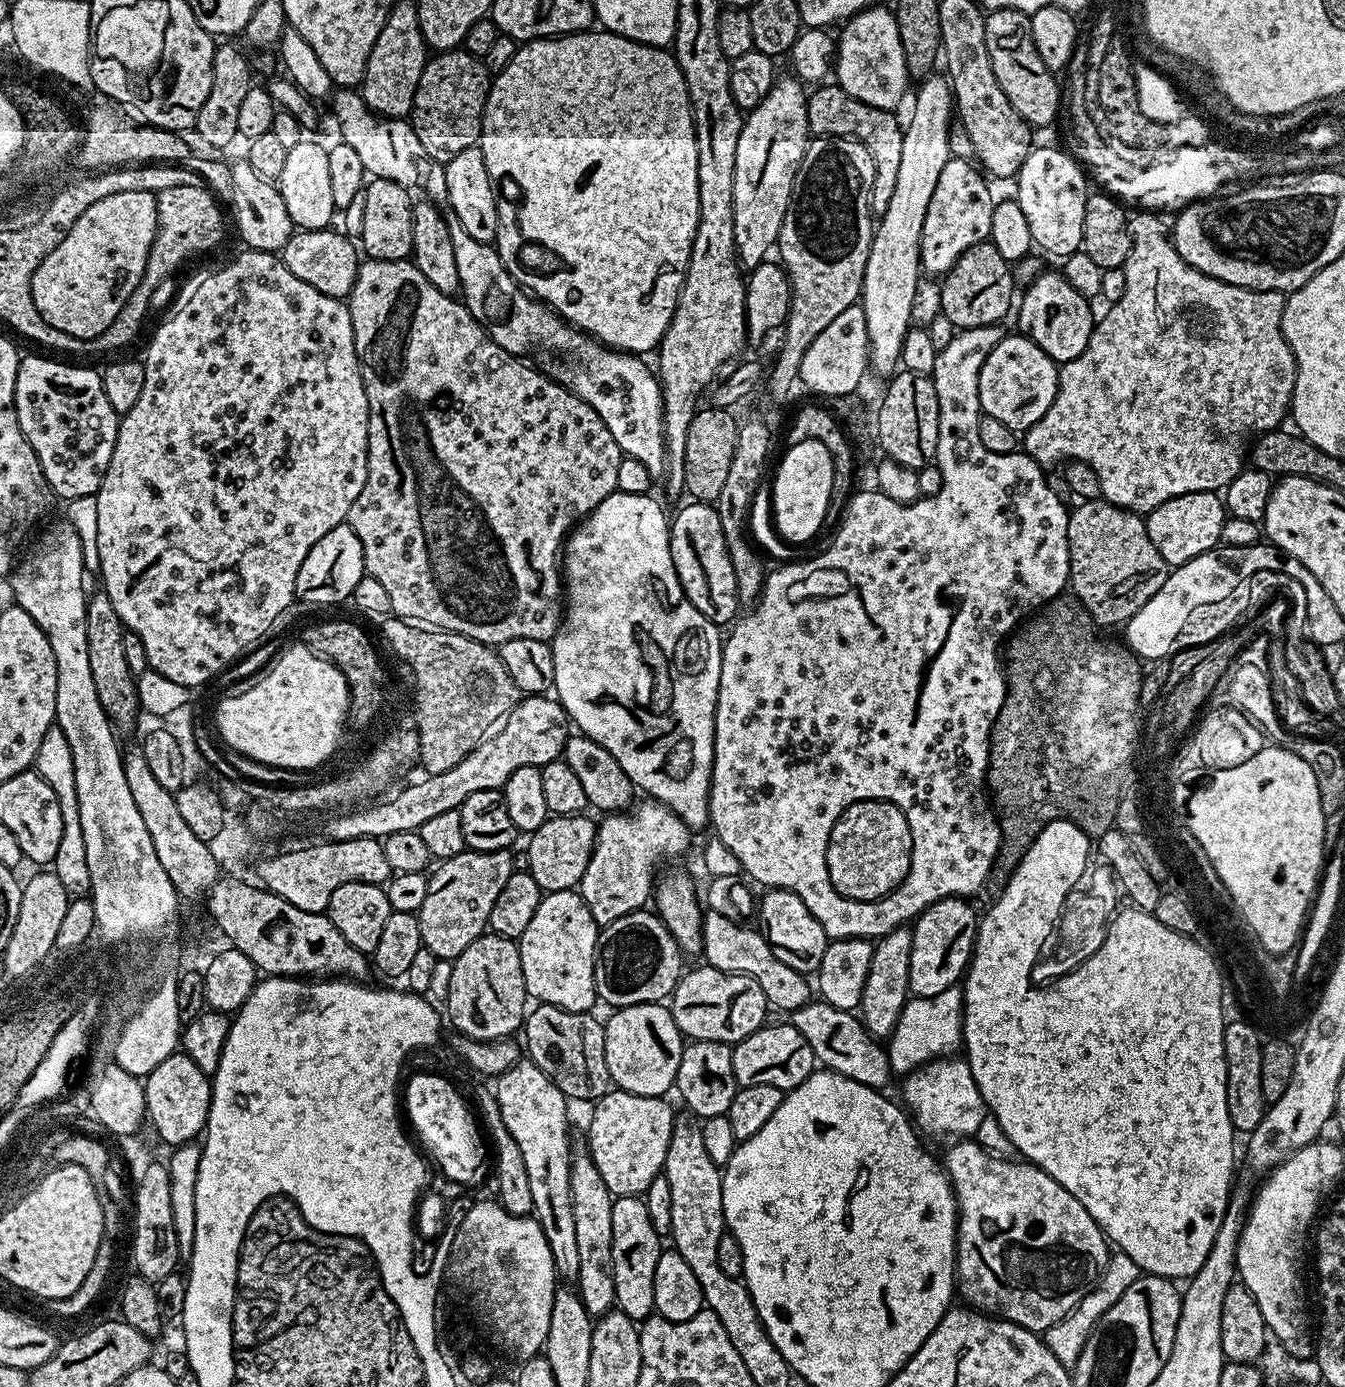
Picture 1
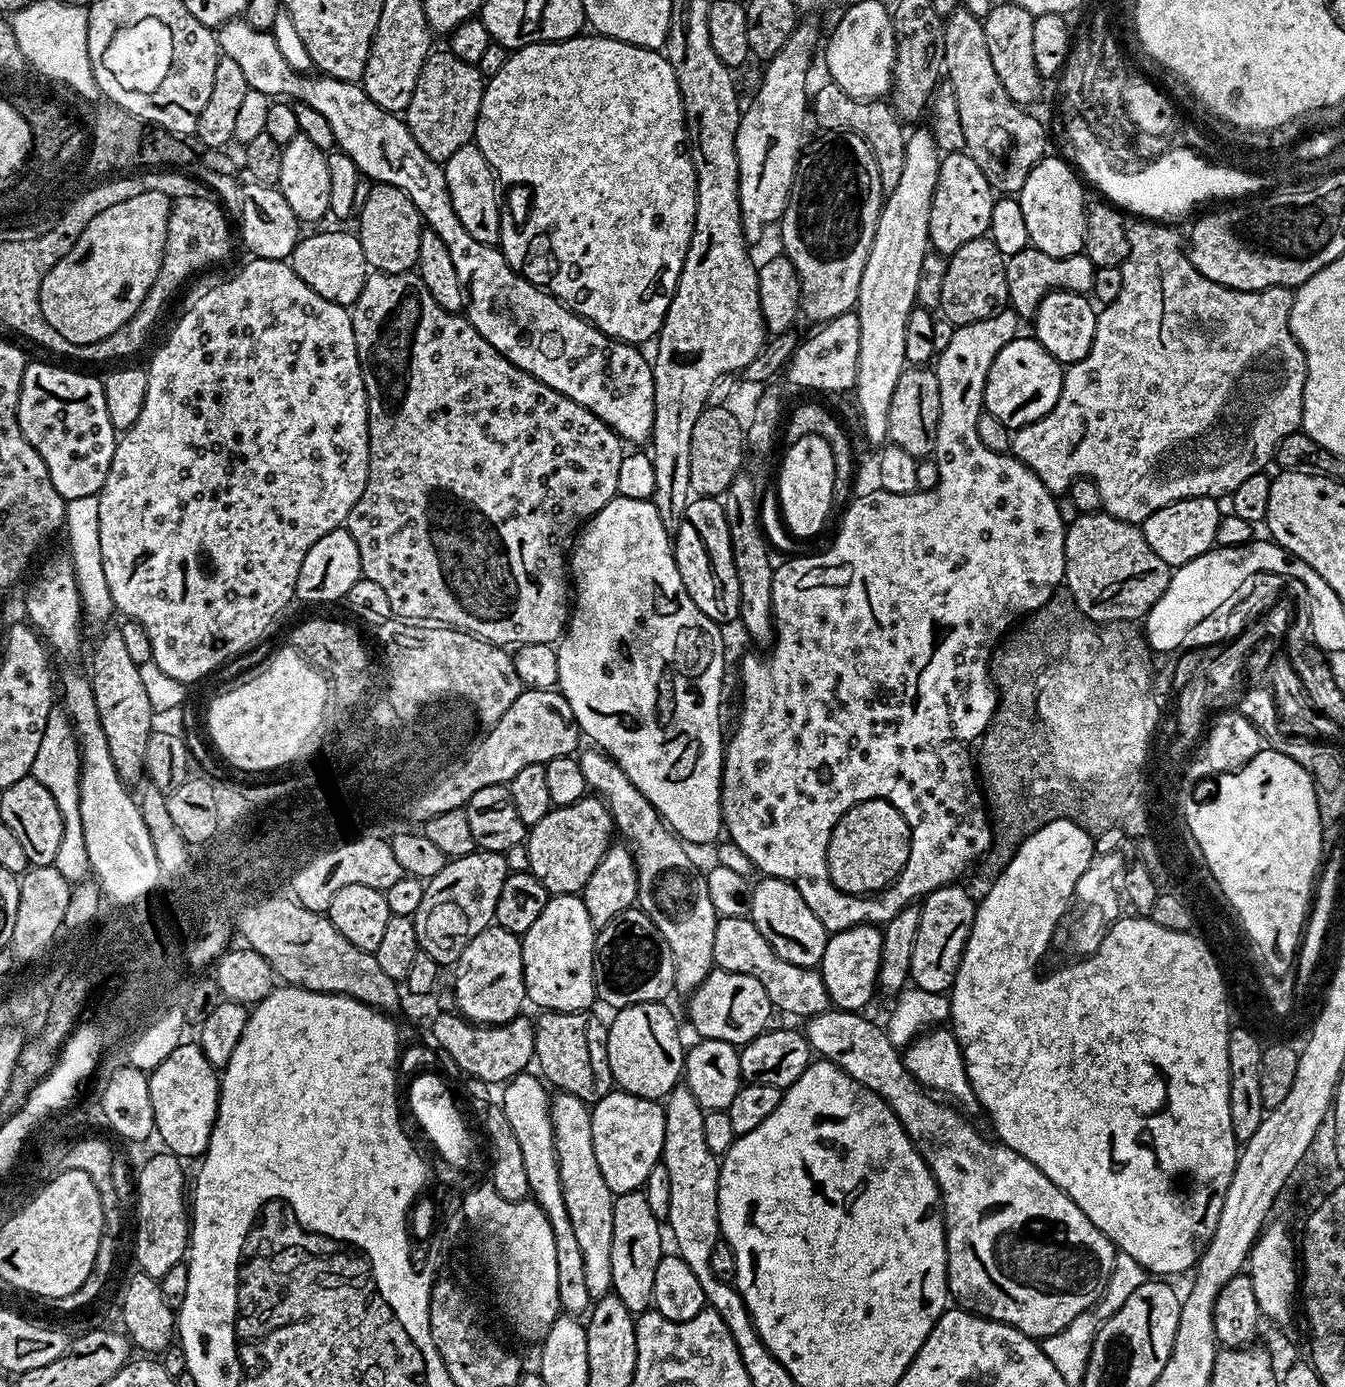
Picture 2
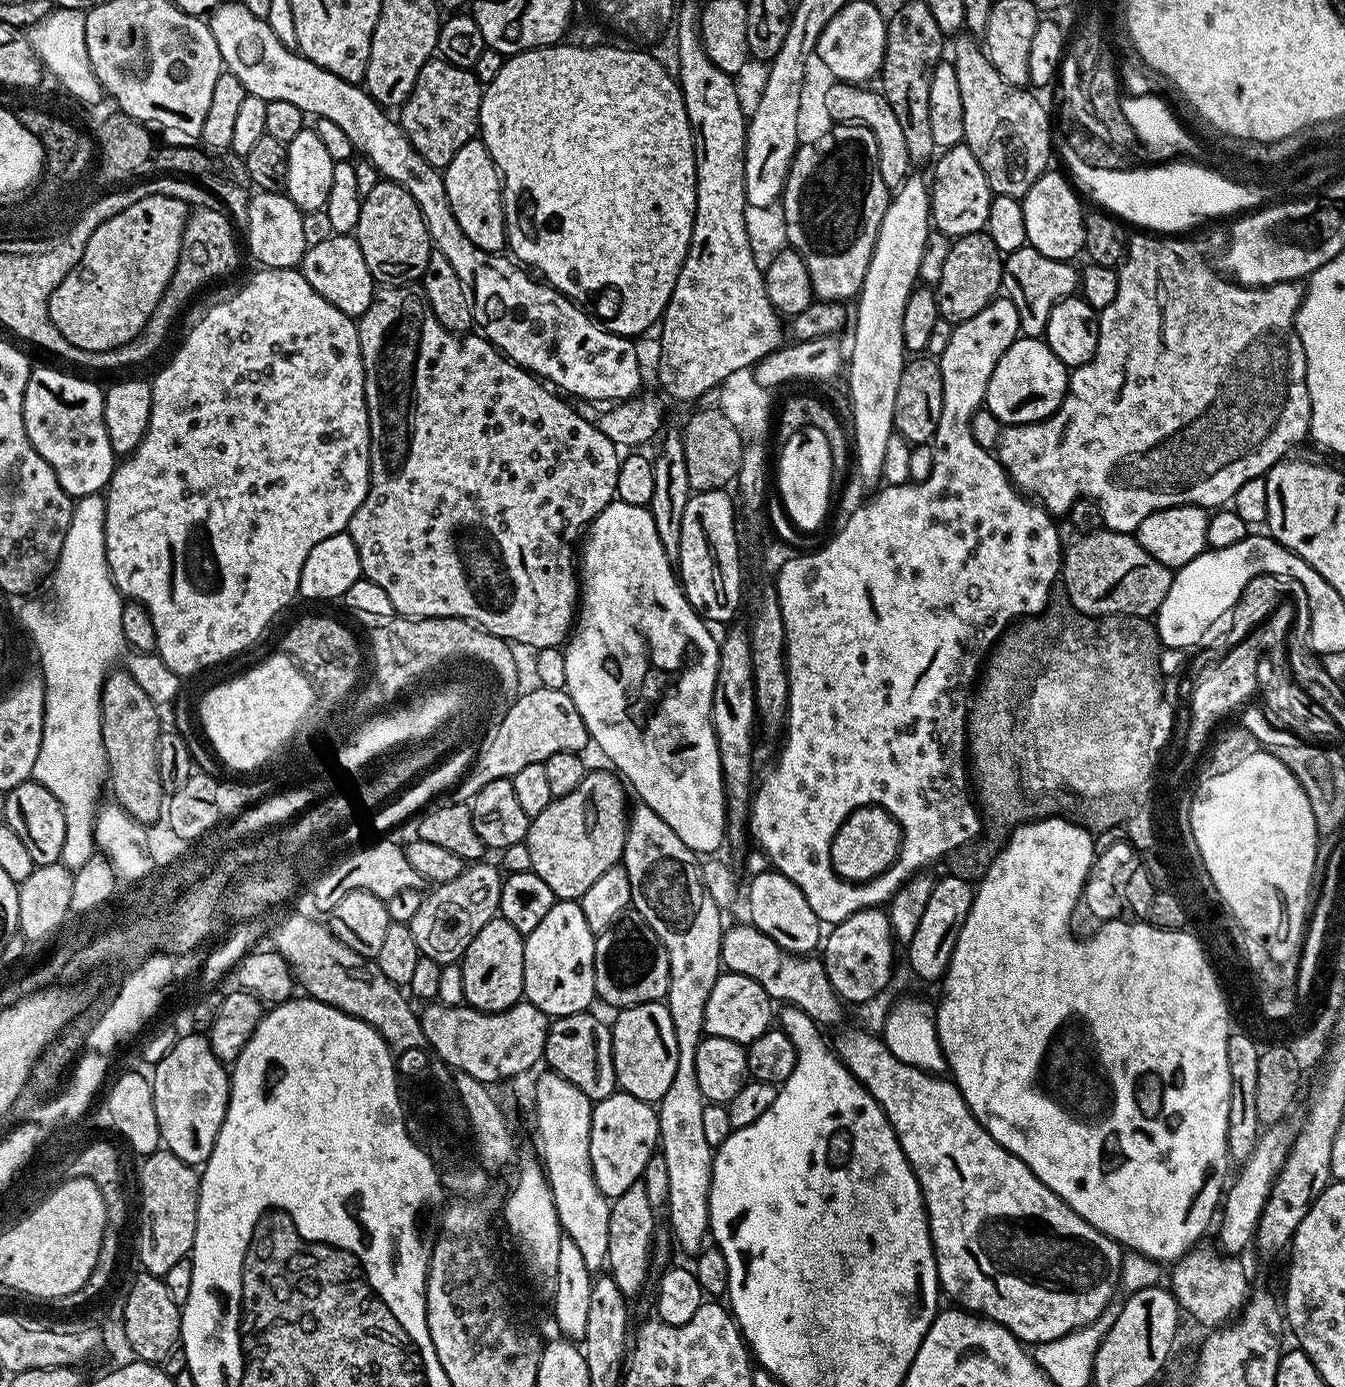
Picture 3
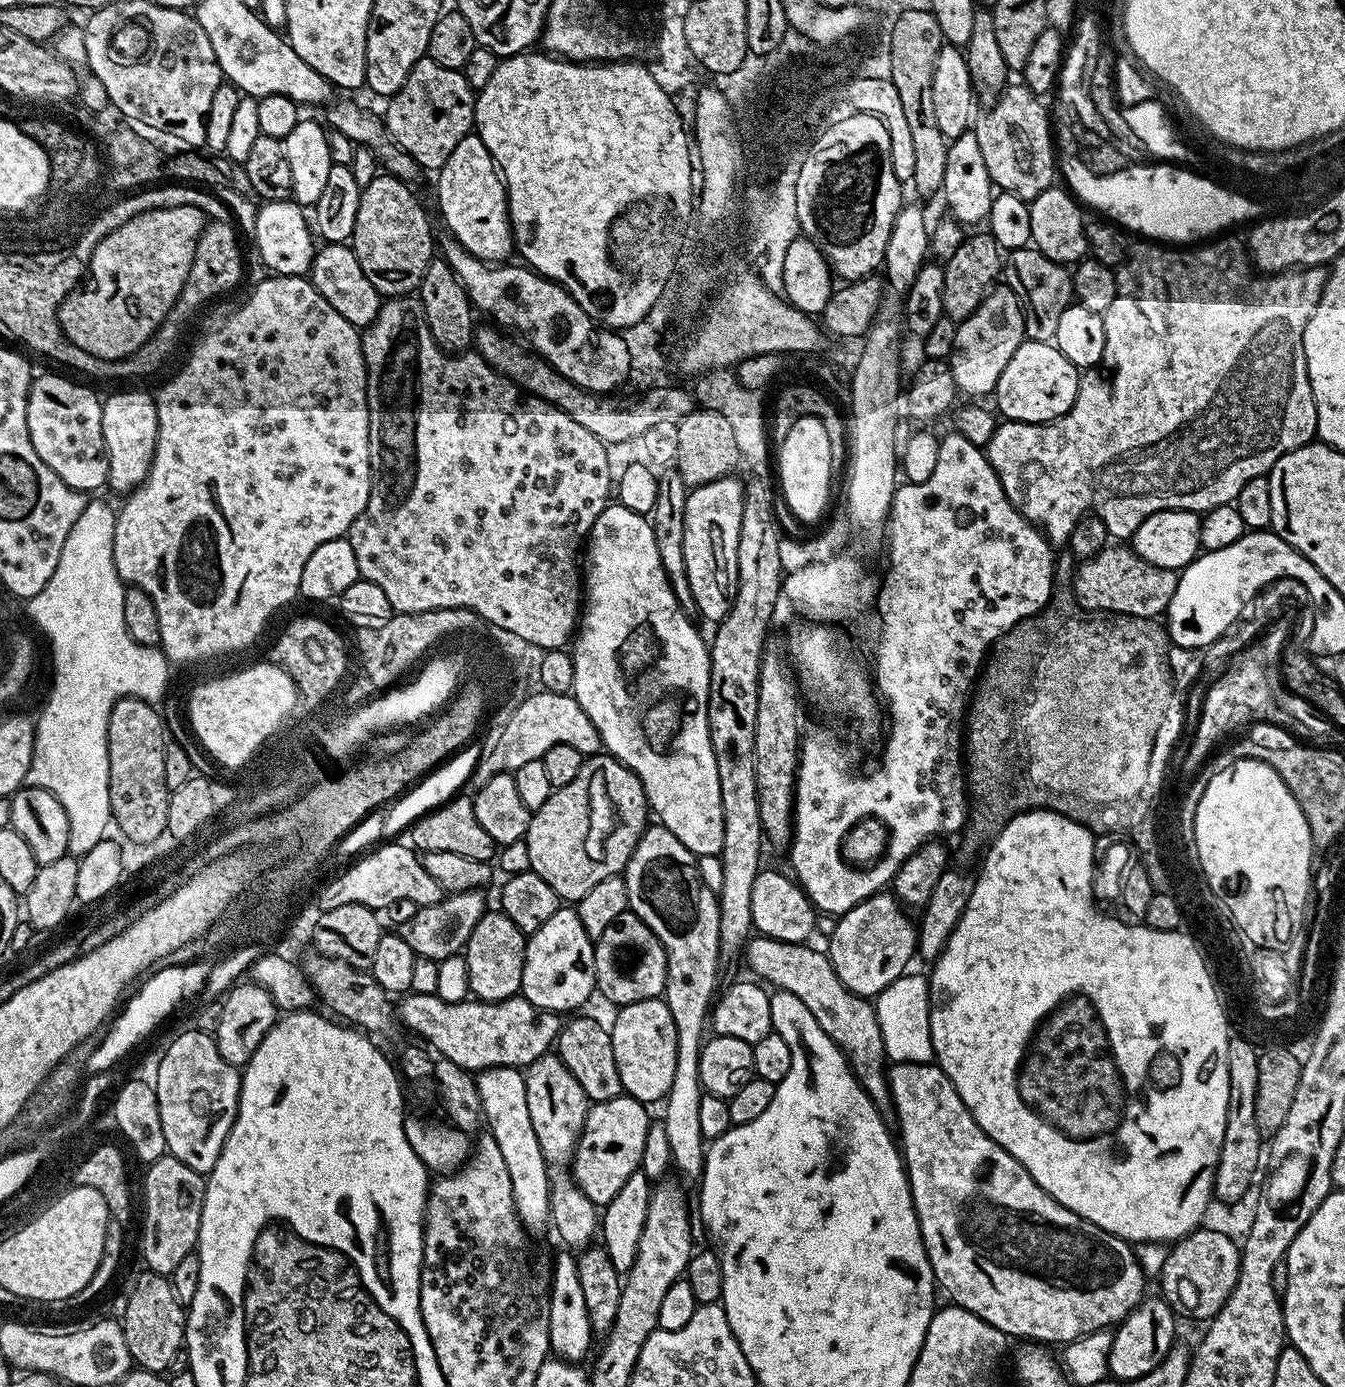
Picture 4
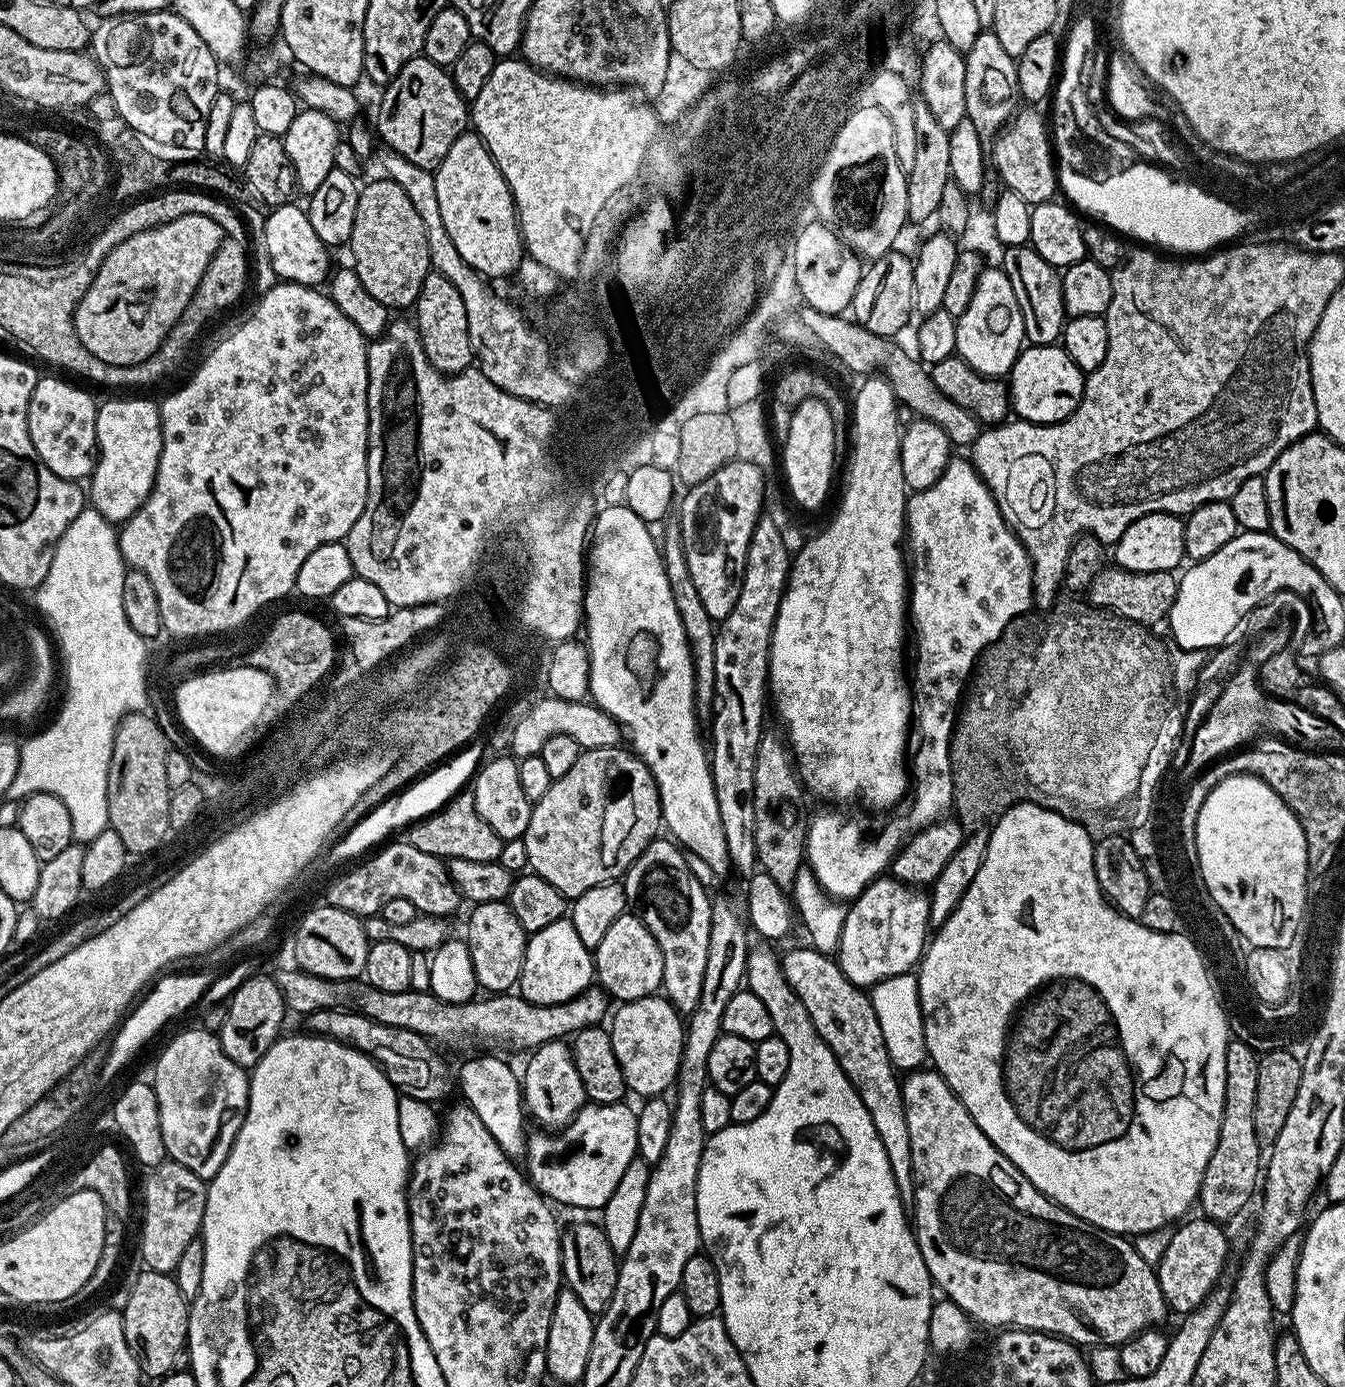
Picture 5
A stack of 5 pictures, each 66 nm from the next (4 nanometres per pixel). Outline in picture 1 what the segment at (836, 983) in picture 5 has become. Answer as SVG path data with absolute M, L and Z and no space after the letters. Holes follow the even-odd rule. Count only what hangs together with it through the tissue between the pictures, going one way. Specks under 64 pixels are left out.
M711 910L703 913L704 921L702 922L702 956L711 967L722 970L723 972L733 972L739 976L749 976L754 978L754 982L758 982L758 986L762 986L762 994L766 994L769 1005L773 1009L781 1008L785 1014L791 1014L797 1008L809 1003L808 984L810 988L810 980L807 975L798 970L794 970L790 966L786 966L786 962L782 962L774 954L774 950L768 944L767 938L764 937L763 931L757 930L752 926L745 926L743 923L726 918L722 914Z

